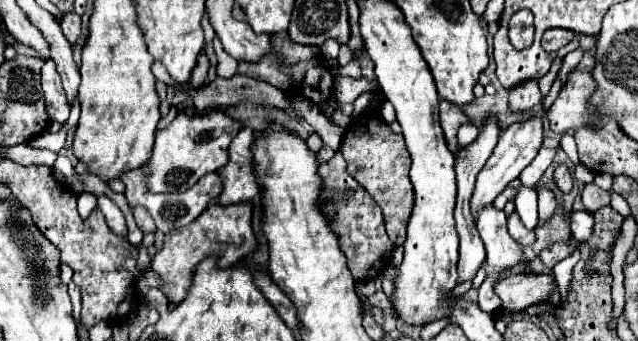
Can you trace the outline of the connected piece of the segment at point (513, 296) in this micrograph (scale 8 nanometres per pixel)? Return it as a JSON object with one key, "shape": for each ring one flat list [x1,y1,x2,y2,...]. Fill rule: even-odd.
{"shape":[[511,274,507,278,495,280,493,290,501,298,503,310,517,312,531,304,549,300,553,282,547,274]]}

